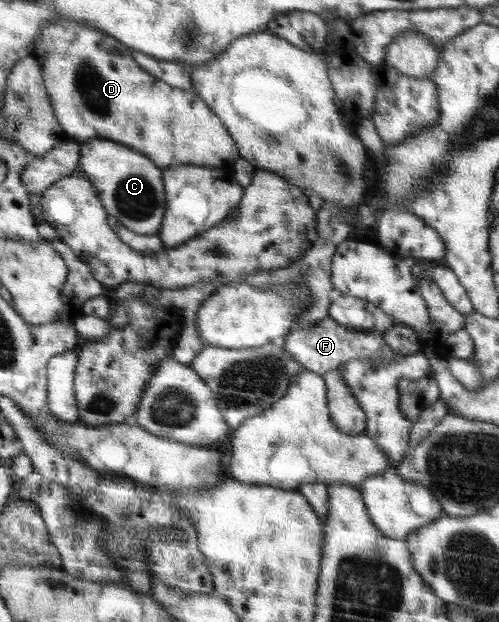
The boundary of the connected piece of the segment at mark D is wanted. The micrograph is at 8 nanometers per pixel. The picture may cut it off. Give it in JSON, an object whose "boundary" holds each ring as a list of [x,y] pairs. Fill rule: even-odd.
{"boundary":[[[72,18],[50,20],[41,30],[36,48],[29,56],[44,59],[44,83],[48,89],[49,98],[56,111],[60,125],[76,139],[84,142],[92,139],[111,139],[123,143],[133,150],[148,155],[158,167],[193,164],[217,168],[233,164],[239,157],[239,147],[219,120],[212,107],[205,103],[193,89],[183,90],[172,87],[163,79],[157,78],[139,65],[131,55],[131,48],[121,44],[113,36],[87,26],[83,22],[75,22]]]}

